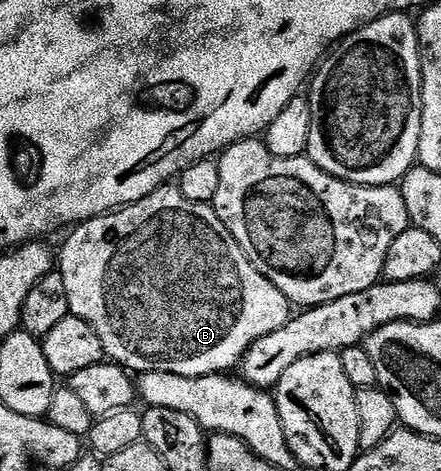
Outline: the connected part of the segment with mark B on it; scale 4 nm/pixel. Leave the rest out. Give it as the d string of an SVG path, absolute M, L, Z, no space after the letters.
M175 186L159 187L146 198L121 207L115 213L86 219L73 231L76 232L65 241L60 255L58 251L58 274L66 285L68 310L75 318L90 324L98 341L102 341L105 356L129 372L165 371L166 373L178 373L182 377L228 373L243 360L250 345L254 345L254 341L266 337L266 333L274 333L274 329L282 329L282 325L286 325L289 321L290 304L288 299L262 273L258 273L258 269L254 269L250 257L246 257L246 253L238 245L238 241L234 241L234 237L228 232L226 225L222 225L222 221L216 216L216 208L206 203L190 201Z

